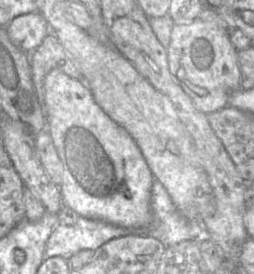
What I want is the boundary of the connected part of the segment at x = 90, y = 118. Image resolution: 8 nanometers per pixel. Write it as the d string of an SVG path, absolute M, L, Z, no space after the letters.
M52 69L44 78L46 130L63 163L59 188L63 205L83 217L98 219L131 230L146 230L153 221L151 188L155 180L140 148L125 128L112 120L96 103L84 81Z

